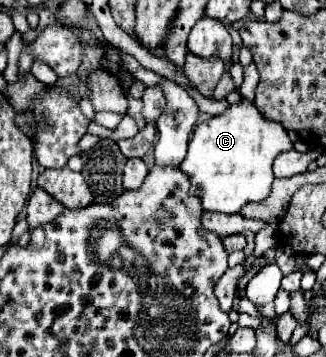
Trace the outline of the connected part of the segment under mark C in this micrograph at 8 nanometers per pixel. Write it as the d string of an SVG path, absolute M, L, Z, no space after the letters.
M241 100L241 104L233 104L221 116L213 116L201 124L197 124L193 138L189 140L189 150L185 160L181 162L183 174L191 180L193 194L201 200L203 212L223 212L223 214L237 214L249 202L263 202L271 194L273 184L273 160L293 148L287 132L269 120L263 120L263 114L253 106L249 100Z

